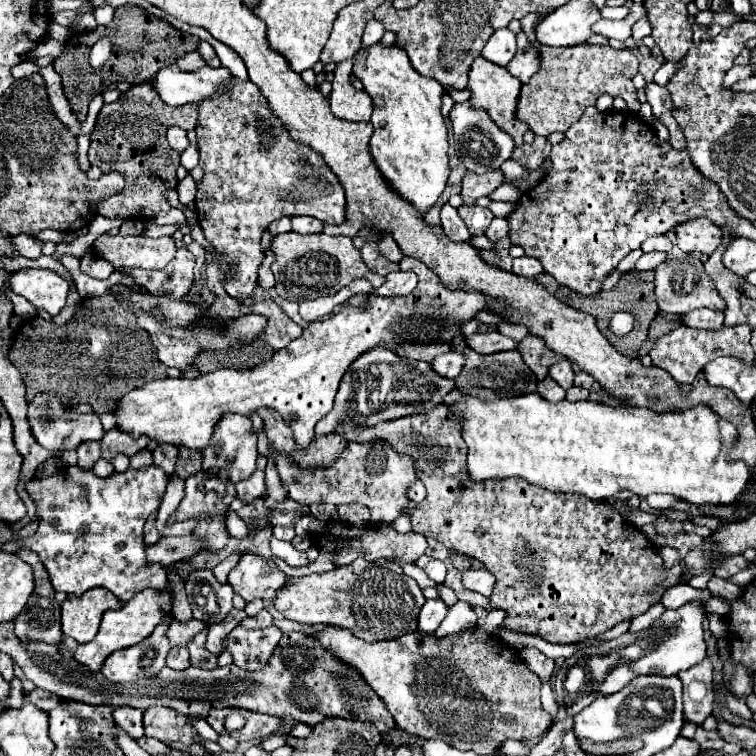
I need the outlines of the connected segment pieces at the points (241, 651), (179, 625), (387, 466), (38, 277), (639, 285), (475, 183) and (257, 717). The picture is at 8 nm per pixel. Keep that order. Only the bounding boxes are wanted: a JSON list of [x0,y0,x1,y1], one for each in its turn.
[[226,626,282,670],[168,620,208,646],[276,440,416,526],[10,268,70,316],[536,270,658,358],[460,168,504,206],[230,712,284,742]]

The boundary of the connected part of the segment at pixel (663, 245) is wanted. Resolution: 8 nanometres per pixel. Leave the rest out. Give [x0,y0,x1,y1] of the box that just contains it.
[642,236,672,252]

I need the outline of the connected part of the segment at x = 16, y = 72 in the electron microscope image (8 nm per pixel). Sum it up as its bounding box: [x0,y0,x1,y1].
[12,60,38,78]

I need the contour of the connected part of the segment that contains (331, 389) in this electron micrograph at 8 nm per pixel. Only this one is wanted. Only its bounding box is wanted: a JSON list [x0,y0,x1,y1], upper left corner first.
[118,256,488,450]

